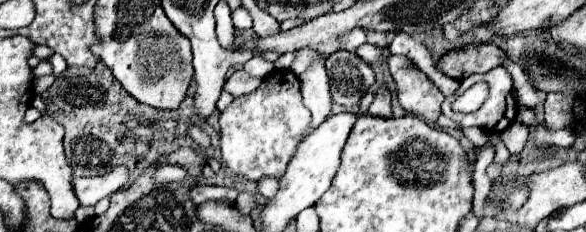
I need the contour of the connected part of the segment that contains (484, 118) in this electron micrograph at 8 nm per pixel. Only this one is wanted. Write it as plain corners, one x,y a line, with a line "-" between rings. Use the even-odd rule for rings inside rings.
498,66
496,70
490,70
486,74
472,74
472,76
464,78
460,82
460,88
456,90
456,94
462,94
464,90
468,90
476,82
486,82
488,88
490,88
488,98
478,112
454,114
450,106
442,106
442,114
452,118
462,128
478,126
478,128
484,128
484,130
490,130
490,132
492,130
494,132
506,130
516,118
516,98
514,98
514,92
512,92
510,74
502,66
-
464,116
478,116
478,118
464,118

